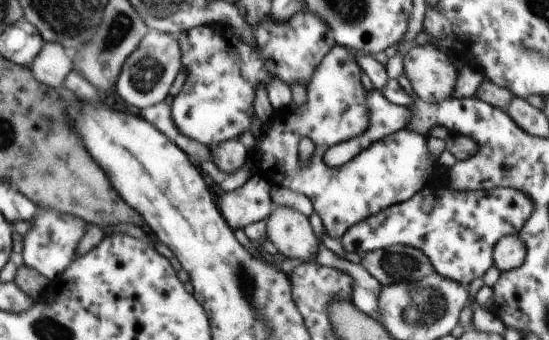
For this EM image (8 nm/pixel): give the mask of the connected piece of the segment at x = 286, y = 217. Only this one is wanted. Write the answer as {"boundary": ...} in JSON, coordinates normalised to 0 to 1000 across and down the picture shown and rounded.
{"boundary":[[[506,609],[488,635],[486,694],[505,726],[508,759],[550,762],[568,771],[579,750],[576,668],[563,638],[526,609]]]}

